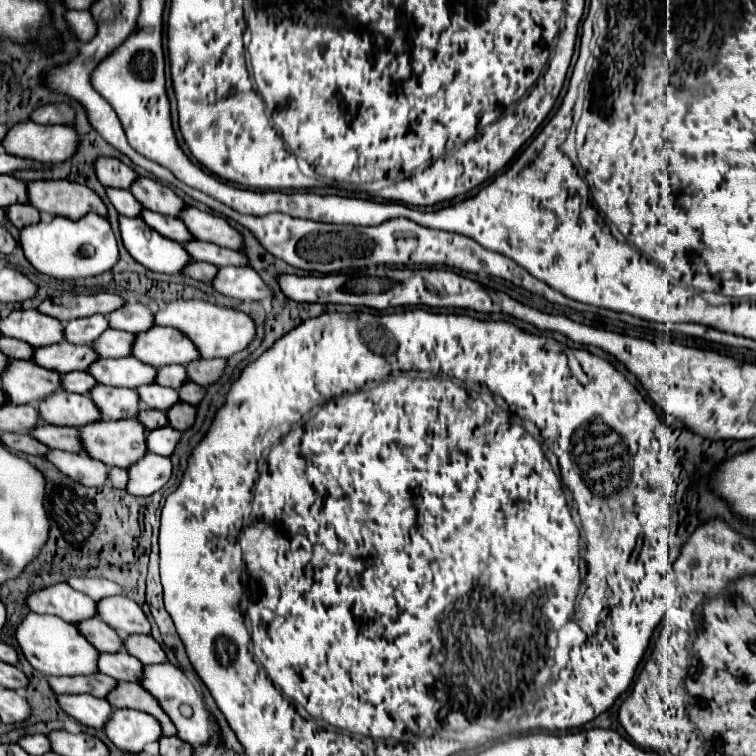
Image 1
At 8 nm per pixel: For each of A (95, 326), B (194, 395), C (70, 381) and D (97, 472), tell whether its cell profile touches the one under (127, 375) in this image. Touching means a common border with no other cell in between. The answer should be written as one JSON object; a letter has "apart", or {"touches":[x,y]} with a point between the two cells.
{"A":"apart","B":"apart","C":{"touches":[93,376]},"D":"apart"}

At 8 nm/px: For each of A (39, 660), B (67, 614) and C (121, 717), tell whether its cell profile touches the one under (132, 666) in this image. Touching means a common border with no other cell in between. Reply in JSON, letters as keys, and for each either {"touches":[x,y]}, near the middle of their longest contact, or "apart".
{"A":{"touches":[98,662]},"B":"apart","C":"apart"}

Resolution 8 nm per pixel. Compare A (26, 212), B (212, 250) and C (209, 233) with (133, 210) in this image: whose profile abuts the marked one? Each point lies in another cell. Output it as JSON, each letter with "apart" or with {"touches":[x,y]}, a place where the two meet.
{"A":"apart","B":"apart","C":"apart"}

